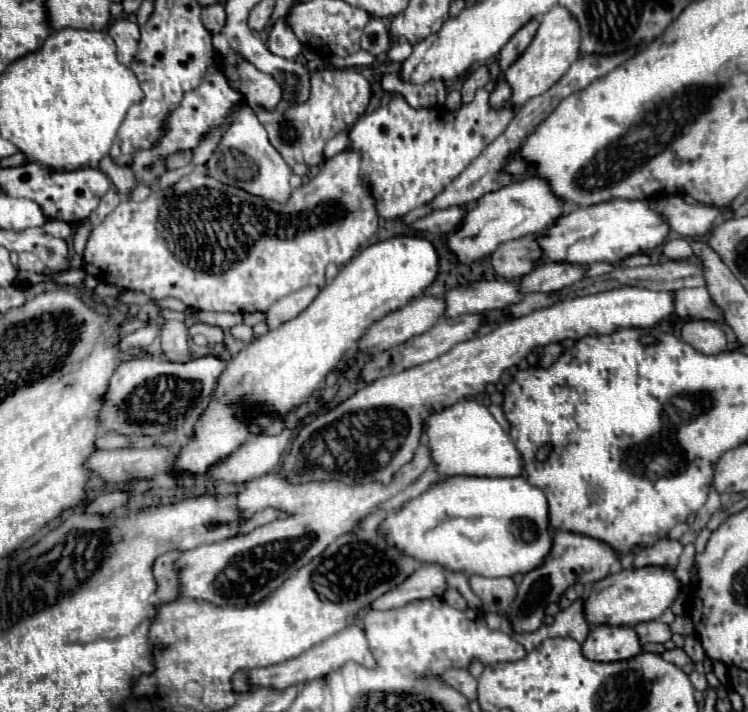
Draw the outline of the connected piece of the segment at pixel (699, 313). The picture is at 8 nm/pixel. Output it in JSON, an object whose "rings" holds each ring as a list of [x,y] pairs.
{"rings":[[[707,287],[695,289],[679,289],[675,291],[677,311],[683,313],[683,319],[707,319],[715,323],[723,323],[723,311],[711,299]]]}

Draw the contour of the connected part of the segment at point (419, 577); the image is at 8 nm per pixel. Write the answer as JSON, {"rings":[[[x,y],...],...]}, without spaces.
{"rings":[[[421,563],[417,571],[405,579],[399,587],[391,589],[383,597],[379,597],[373,603],[373,609],[391,609],[391,607],[403,607],[417,599],[429,599],[429,597],[441,597],[447,589],[445,581],[445,567],[435,563]]]}

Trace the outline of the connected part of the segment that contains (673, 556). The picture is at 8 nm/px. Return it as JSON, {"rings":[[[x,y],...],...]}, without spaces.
{"rings":[[[659,539],[651,547],[643,547],[635,555],[635,567],[647,567],[647,565],[661,565],[661,567],[675,567],[679,561],[679,555],[683,551],[681,541],[677,539]]]}

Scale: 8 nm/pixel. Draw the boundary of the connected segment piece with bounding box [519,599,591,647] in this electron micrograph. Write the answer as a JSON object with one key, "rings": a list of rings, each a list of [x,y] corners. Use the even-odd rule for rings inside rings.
{"rings":[[[577,599],[571,603],[571,607],[567,607],[565,611],[555,615],[555,623],[541,625],[535,633],[521,635],[519,641],[525,641],[525,643],[537,647],[547,637],[573,637],[575,641],[583,643],[589,629],[591,629],[591,625],[583,611],[583,599]]]}

